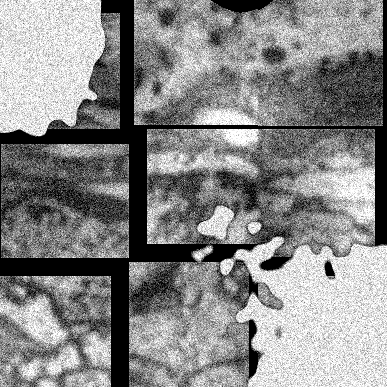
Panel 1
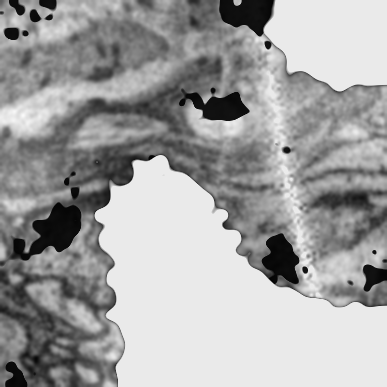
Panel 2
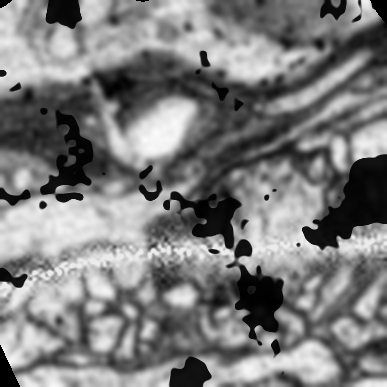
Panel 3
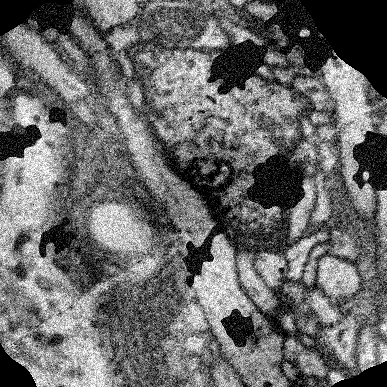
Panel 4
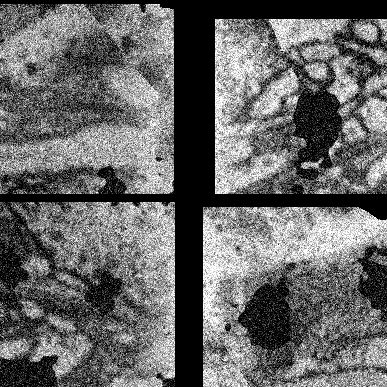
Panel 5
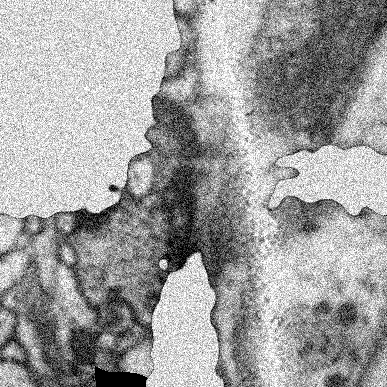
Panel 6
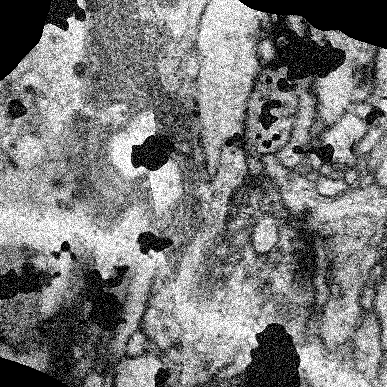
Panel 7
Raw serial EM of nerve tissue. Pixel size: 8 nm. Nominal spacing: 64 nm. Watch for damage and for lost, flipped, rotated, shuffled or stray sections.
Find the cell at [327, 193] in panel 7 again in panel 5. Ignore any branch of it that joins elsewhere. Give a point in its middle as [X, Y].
[347, 70]

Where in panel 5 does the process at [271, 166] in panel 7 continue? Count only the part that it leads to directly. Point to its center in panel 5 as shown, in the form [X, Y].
[320, 51]

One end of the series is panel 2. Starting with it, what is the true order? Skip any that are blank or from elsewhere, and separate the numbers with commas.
2, 1, 7, 6, 3, 4, 5

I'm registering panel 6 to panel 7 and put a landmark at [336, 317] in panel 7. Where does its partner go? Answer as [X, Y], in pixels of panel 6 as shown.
[50, 249]

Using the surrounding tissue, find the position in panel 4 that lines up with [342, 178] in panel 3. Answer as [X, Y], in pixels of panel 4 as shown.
[151, 26]

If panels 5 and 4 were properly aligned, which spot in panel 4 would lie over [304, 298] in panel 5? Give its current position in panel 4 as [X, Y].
[132, 347]

